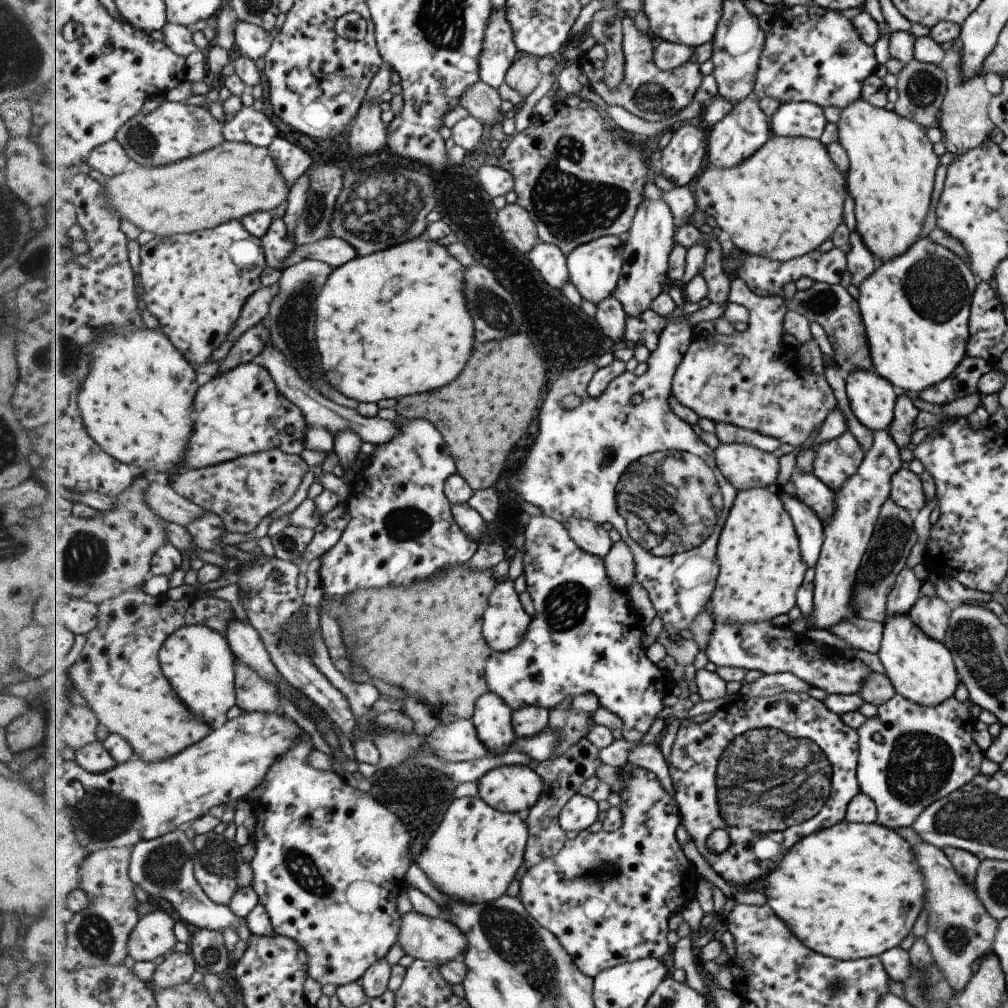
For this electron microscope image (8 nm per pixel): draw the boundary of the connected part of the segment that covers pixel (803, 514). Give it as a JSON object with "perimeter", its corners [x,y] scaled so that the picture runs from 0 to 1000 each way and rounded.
{"perimeter":[[[773,486],[779,503],[783,505],[791,520],[792,528],[795,531],[795,545],[804,563],[811,559],[816,538],[816,518],[812,514],[806,503],[803,503],[791,491],[779,489]]]}

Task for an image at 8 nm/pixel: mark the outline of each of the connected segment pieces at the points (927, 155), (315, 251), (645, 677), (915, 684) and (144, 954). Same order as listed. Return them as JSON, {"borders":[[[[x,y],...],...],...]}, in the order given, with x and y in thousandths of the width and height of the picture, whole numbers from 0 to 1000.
{"borders":[[[[855,97],[835,108],[830,124],[831,141],[842,157],[843,194],[849,204],[848,228],[873,262],[882,261],[913,236],[925,200],[932,155],[914,123],[877,106],[868,106]]],[[[327,235],[312,242],[295,243],[292,252],[285,257],[285,266],[309,258],[328,262],[334,267],[357,254],[356,248],[343,237]]],[[[540,510],[535,513],[530,513],[521,528],[521,533],[522,540],[519,555],[522,561],[521,570],[523,571],[525,579],[523,586],[527,589],[527,593],[531,598],[531,614],[526,622],[522,635],[514,643],[501,648],[490,646],[483,662],[483,671],[487,686],[494,688],[509,702],[510,706],[522,701],[538,701],[546,704],[546,702],[558,698],[563,690],[569,692],[577,688],[589,688],[594,691],[596,700],[599,700],[605,704],[605,706],[609,706],[618,714],[619,720],[617,724],[620,732],[626,737],[633,739],[639,734],[639,728],[645,726],[645,722],[649,720],[649,716],[651,716],[653,710],[657,708],[657,704],[661,703],[659,692],[663,690],[663,686],[667,679],[664,668],[655,663],[655,661],[644,652],[643,643],[639,641],[639,629],[641,629],[639,623],[642,620],[642,618],[638,616],[639,609],[629,601],[626,588],[617,585],[610,579],[609,575],[607,575],[600,554],[589,549],[584,549],[578,545],[576,541],[569,536],[569,533],[566,532],[564,524],[558,517]]],[[[901,610],[885,612],[876,620],[876,632],[870,649],[888,686],[902,695],[916,701],[926,701],[946,691],[952,675],[944,648],[938,640],[919,631]]],[[[161,903],[140,911],[128,933],[131,953],[155,952],[175,942],[175,915],[167,905]]]]}

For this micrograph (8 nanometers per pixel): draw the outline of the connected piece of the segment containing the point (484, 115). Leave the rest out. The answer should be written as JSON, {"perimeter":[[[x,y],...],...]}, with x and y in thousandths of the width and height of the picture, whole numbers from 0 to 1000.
{"perimeter":[[[479,79],[467,88],[457,102],[468,115],[480,120],[482,124],[489,124],[498,119],[504,113],[498,112],[498,93]]]}

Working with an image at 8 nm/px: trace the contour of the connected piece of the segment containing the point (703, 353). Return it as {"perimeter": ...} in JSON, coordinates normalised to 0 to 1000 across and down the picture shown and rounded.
{"perimeter":[[[729,283],[723,299],[734,301],[744,307],[742,325],[728,331],[710,330],[701,336],[689,336],[669,378],[669,393],[679,403],[688,406],[694,414],[712,420],[724,420],[745,428],[776,436],[778,439],[794,442],[809,433],[815,421],[830,405],[831,398],[817,370],[809,370],[796,362],[794,355],[789,361],[780,355],[783,344],[779,339],[779,315],[784,310],[779,297],[757,295],[746,287]]]}

